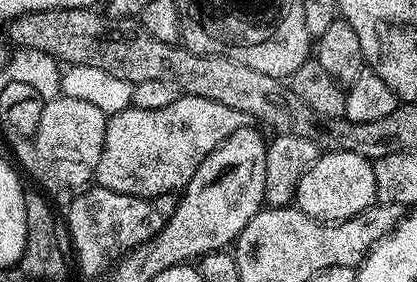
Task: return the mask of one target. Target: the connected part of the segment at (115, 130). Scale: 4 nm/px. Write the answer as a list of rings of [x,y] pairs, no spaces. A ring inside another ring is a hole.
[[[179,95],[176,103],[169,107],[160,107],[156,111],[128,108],[113,114],[107,120],[104,135],[104,151],[100,151],[100,163],[94,172],[94,181],[108,191],[116,191],[120,195],[133,197],[159,197],[165,193],[177,194],[185,189],[192,175],[196,175],[196,167],[204,163],[204,159],[216,147],[236,130],[243,128],[244,114],[232,107],[224,107],[224,103],[212,103],[212,99],[200,99]]]

